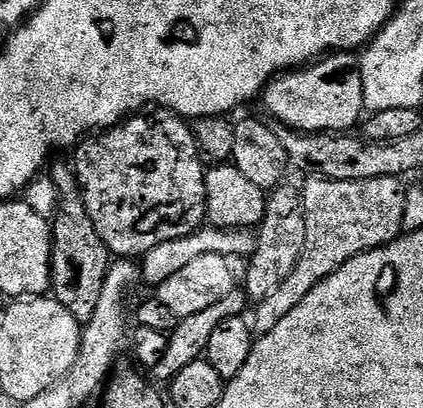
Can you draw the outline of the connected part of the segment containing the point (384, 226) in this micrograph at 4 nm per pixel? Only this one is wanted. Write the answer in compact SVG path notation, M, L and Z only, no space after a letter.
M313 177L308 180L309 183L301 191L301 208L305 211L306 217L306 241L303 243L303 249L299 255L298 263L288 274L287 279L283 281L275 293L269 297L264 297L251 311L251 326L254 336L260 337L271 333L319 281L331 277L335 269L339 269L351 257L359 257L359 253L367 253L376 247L387 245L391 240L402 234L405 223L405 191L401 188L402 180L396 179L360 179L359 181L335 181L334 179L323 179Z

